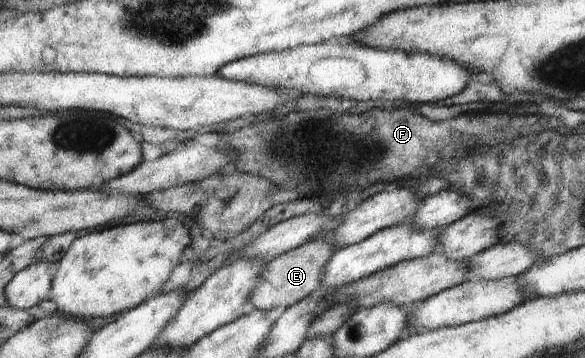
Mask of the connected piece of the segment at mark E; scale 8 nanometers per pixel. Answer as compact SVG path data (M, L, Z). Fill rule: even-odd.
M318 238L275 257L265 267L261 282L257 283L249 302L255 309L263 311L276 308L288 309L307 299L309 295L313 295L322 286L323 277L327 272L327 263L333 256L334 245L327 238Z

